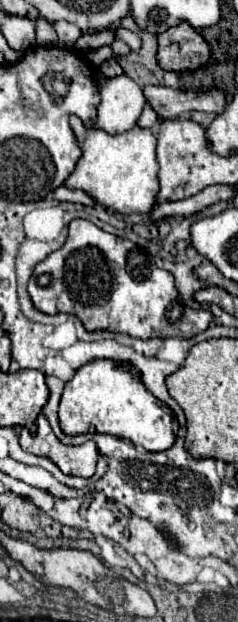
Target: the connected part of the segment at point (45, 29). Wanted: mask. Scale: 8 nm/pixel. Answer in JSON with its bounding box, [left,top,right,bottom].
[35,16,57,46]

